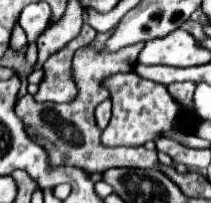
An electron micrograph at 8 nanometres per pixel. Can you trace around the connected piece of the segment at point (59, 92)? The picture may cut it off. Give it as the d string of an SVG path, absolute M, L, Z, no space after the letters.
M88 24L82 26L80 34L70 40L62 50L54 52L46 62L44 62L44 72L46 78L40 82L40 90L34 96L38 102L70 102L76 94L74 78L70 78L72 70L72 56L78 48L88 46L96 38L96 30Z

